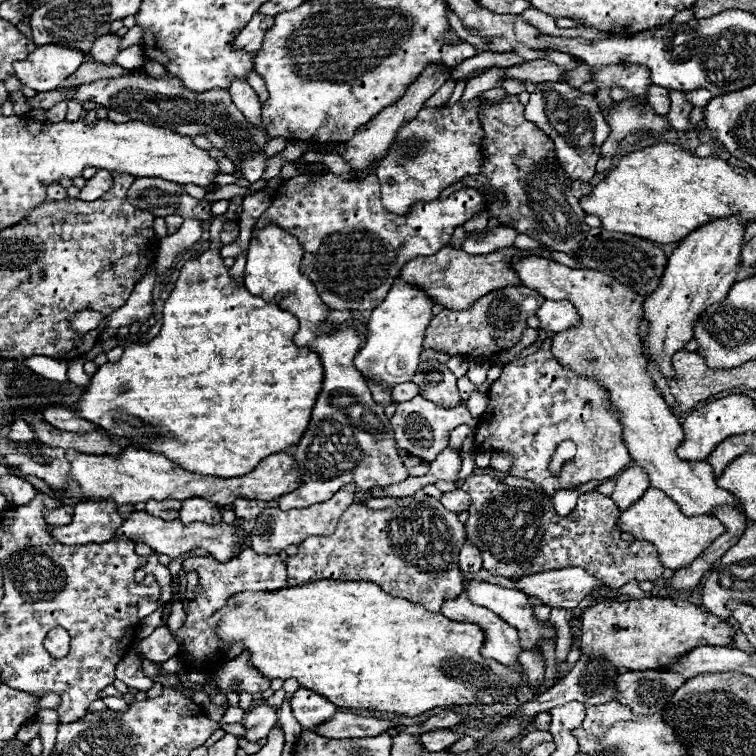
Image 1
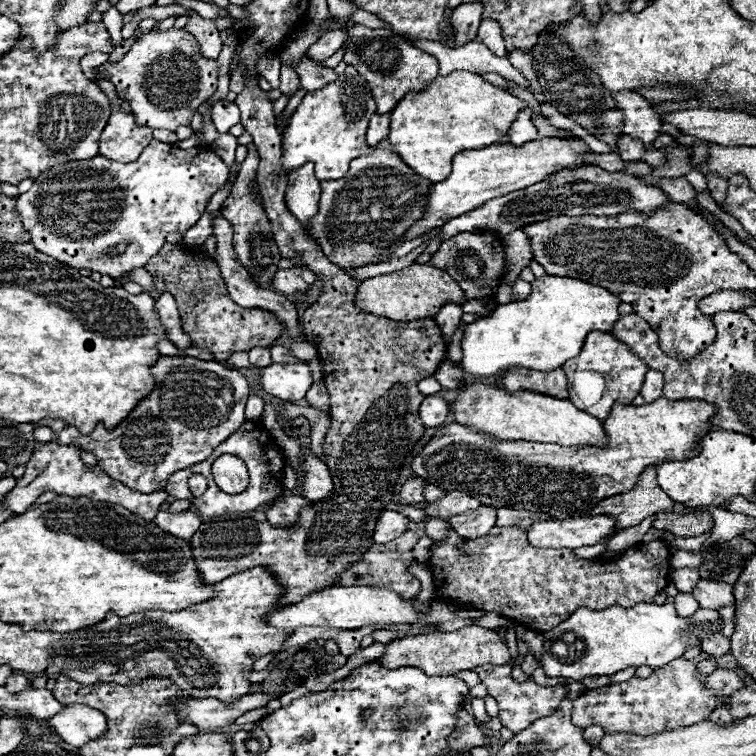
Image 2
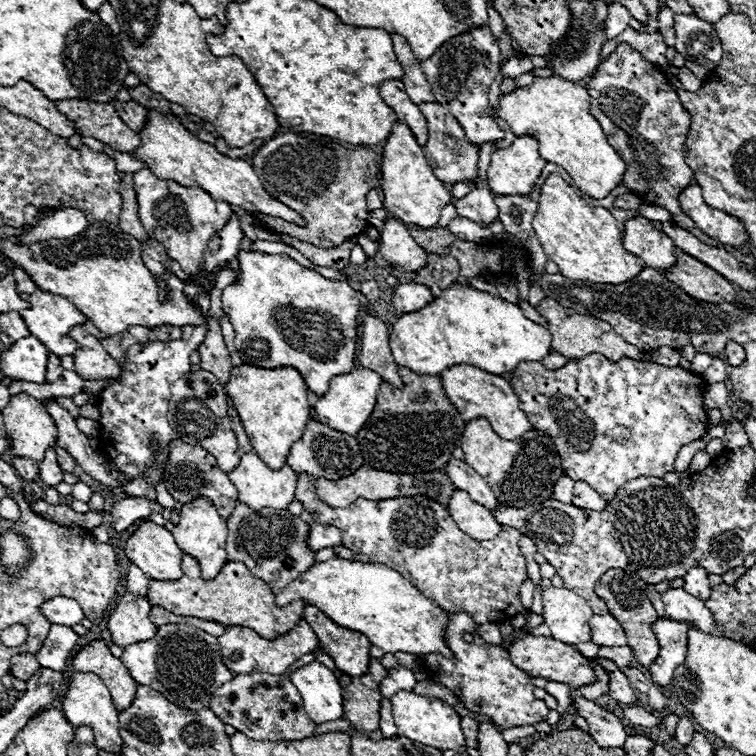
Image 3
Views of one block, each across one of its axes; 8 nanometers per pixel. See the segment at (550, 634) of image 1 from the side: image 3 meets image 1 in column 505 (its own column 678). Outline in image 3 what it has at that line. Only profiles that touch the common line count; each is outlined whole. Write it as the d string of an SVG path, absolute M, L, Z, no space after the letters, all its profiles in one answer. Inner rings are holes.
M668 588L662 594L662 602L664 602L668 618L692 622L698 630L720 636L720 628L716 626L712 612L704 606L702 600L696 600L684 588Z

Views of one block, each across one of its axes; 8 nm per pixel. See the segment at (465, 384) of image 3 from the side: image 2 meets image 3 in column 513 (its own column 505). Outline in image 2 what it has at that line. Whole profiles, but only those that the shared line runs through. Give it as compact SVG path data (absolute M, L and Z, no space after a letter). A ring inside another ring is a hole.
M474 382L468 388L460 390L460 394L454 398L452 414L454 420L462 426L480 430L500 440L534 440L554 442L562 446L600 446L606 440L600 420L576 408L570 400L552 398L528 390L506 392L496 384Z

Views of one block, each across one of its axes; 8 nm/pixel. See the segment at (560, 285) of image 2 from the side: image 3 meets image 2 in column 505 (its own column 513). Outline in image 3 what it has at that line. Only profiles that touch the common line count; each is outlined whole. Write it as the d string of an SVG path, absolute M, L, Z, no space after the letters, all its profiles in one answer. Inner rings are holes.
M460 284L442 290L428 308L400 316L390 328L390 346L396 364L434 376L462 362L502 376L512 372L520 362L542 360L550 352L550 344L552 334L528 320L516 304Z

